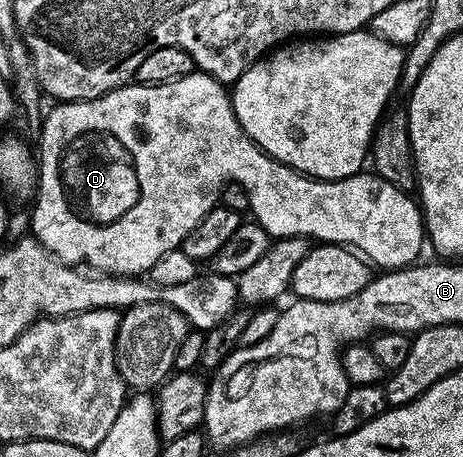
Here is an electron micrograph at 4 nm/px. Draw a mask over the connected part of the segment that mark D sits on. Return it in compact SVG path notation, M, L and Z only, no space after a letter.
M194 73L187 77L179 77L170 83L151 83L148 85L126 85L117 87L114 91L109 91L101 95L98 99L78 99L76 100L79 109L75 111L73 117L73 131L81 131L75 135L61 151L59 161L57 161L57 175L59 183L55 177L55 167L53 163L39 163L39 178L36 184L35 202L31 207L31 235L38 239L41 246L47 248L49 252L60 259L62 263L70 265L85 265L81 263L90 263L93 268L101 273L108 273L118 277L137 277L142 273L148 273L153 265L163 253L180 248L183 237L207 217L207 213L212 207L218 206L221 197L221 188L226 183L232 181L241 183L243 189L249 198L249 211L252 218L266 231L270 237L277 239L295 239L304 237L310 241L320 241L321 243L340 243L350 249L356 249L363 253L364 258L368 260L374 268L377 269L400 269L416 264L418 262L417 254L421 251L421 246L426 246L427 232L425 229L425 220L423 212L419 206L418 200L409 196L408 190L391 185L382 175L376 173L358 173L347 177L346 179L314 179L308 175L301 174L300 171L293 170L285 163L280 163L278 159L273 159L266 155L239 125L239 121L233 112L233 101L226 84L220 83L218 79L212 79L204 73Z

